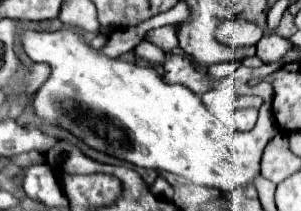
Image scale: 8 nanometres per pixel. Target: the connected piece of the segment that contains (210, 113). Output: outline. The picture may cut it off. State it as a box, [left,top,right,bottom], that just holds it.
[21,30,277,192]

